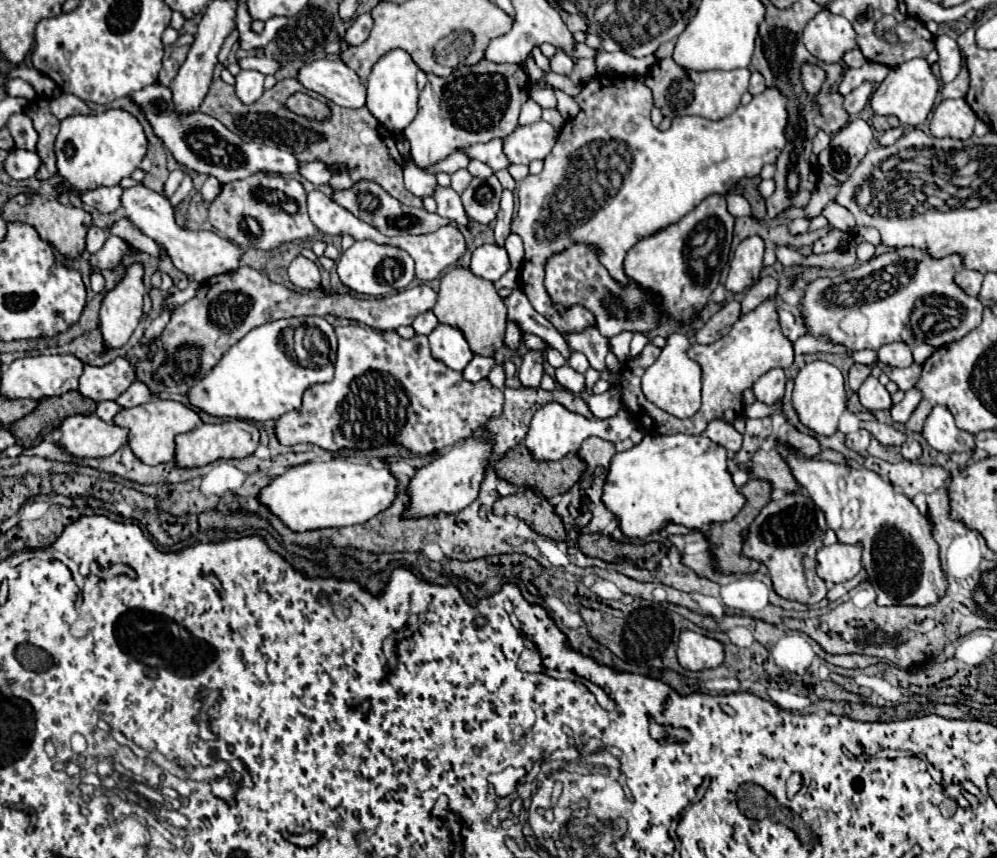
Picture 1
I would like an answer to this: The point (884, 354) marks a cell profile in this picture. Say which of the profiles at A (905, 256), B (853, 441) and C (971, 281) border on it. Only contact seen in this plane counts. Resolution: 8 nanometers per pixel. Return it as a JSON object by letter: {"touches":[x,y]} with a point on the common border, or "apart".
{"A":{"touches":[895,342]},"B":"apart","C":"apart"}

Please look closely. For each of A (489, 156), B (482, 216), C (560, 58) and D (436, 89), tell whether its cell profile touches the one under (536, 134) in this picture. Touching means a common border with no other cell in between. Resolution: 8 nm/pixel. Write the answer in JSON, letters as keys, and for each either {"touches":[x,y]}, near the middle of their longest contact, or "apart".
{"A":{"touches":[503,152]},"B":"apart","C":"apart","D":{"touches":[510,131]}}

